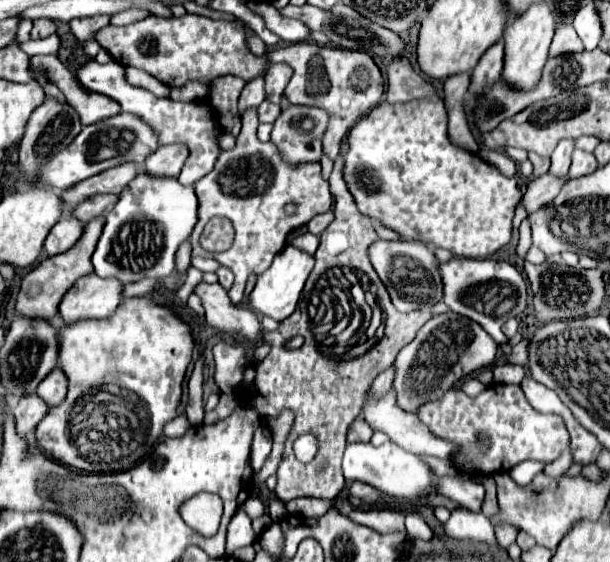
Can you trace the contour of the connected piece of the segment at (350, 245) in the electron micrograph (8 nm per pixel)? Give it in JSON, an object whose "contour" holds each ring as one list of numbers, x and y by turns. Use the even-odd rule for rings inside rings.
{"contour":[[344,140,328,180,330,192,334,194,334,220,320,234,320,246,314,254,316,264,306,280,306,290,302,290,298,310,294,310,286,322,280,322,278,334,276,330,264,332,264,340,272,346,272,350,262,362,250,368,254,372,254,394,260,396,260,400,252,402,264,404,254,406,258,414,264,418,276,418,288,408,296,416,276,472,276,496,282,502,302,496,334,500,340,494,344,488,340,460,346,448,346,432,362,412,366,390,378,372,396,360,398,352,414,340,414,334,430,318,428,310,408,314,398,312,392,306,382,280,374,272,368,260,368,248,378,240,378,234,374,230,374,222,356,208,354,196,344,182,346,154,348,142],[338,278,344,280,338,284],[342,304,348,304,348,316,344,314],[338,322,352,324,350,328,344,328,344,348,340,348,342,344,336,342,336,334,332,334],[298,334,304,336,304,344,296,350,288,350,286,342],[304,432,312,432,318,438,318,454,310,464,296,462,292,452,292,442]]}

